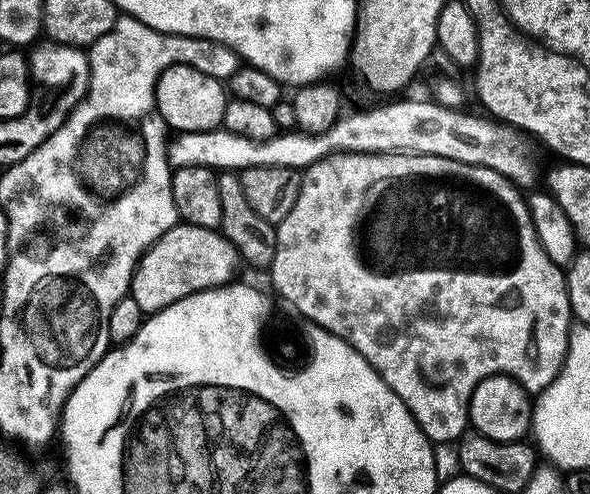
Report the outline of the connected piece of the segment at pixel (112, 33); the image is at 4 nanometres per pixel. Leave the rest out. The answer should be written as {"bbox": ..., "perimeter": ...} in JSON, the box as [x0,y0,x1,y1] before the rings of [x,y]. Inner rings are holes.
{"bbox":[19,16,241,181],"perimeter":[[[120,16],[115,27],[89,47],[91,88],[78,107],[67,116],[63,124],[67,133],[58,129],[48,141],[41,143],[41,147],[34,149],[31,152],[31,165],[23,165],[23,169],[19,169],[19,177],[23,177],[23,181],[39,181],[39,177],[43,177],[43,165],[47,165],[47,169],[59,169],[59,165],[67,165],[67,157],[75,153],[75,141],[79,141],[79,133],[71,133],[71,129],[83,129],[83,125],[91,125],[91,121],[95,121],[95,117],[103,117],[103,113],[115,113],[115,117],[143,113],[147,105],[155,102],[155,84],[169,66],[189,63],[201,69],[205,65],[203,57],[219,57],[217,73],[223,79],[231,78],[241,67],[239,54],[227,45],[206,41],[204,37],[159,33],[136,17]],[[35,165],[39,165],[39,173],[35,173]]]}

